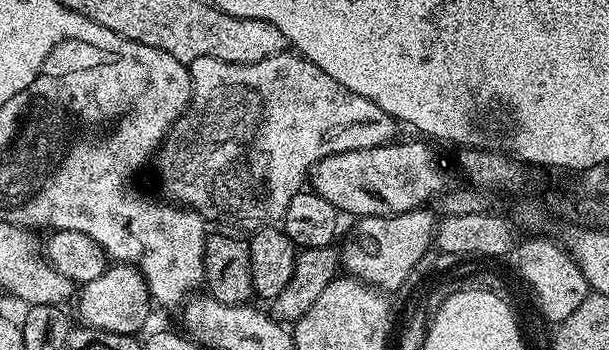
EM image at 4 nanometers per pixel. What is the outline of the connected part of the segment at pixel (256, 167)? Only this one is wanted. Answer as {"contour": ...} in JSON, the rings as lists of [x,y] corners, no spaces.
{"contour":[[[284,53],[265,57],[265,61],[257,61],[256,63],[230,63],[229,61],[221,61],[217,57],[197,57],[197,61],[190,63],[189,70],[191,72],[190,108],[175,122],[174,127],[163,138],[158,151],[153,156],[155,175],[159,178],[160,189],[163,190],[162,198],[166,202],[199,212],[204,220],[216,219],[219,223],[232,223],[233,226],[240,227],[240,229],[235,228],[240,232],[247,231],[243,233],[254,233],[261,227],[273,227],[282,224],[285,209],[289,209],[289,201],[293,201],[293,197],[298,191],[304,190],[306,183],[303,182],[306,179],[308,182],[315,166],[325,157],[333,157],[339,153],[349,153],[357,149],[385,147],[396,138],[397,121],[392,115],[385,113],[385,109],[373,105],[373,101],[345,89],[345,85],[333,81],[333,77],[329,77],[329,73],[317,69],[317,65],[313,65],[298,53]]]}

